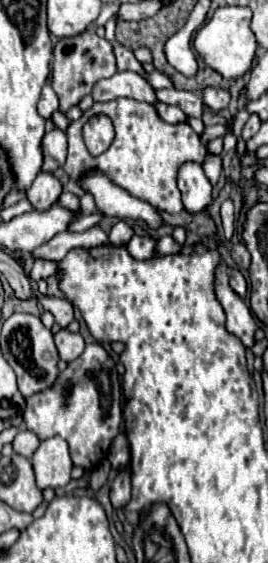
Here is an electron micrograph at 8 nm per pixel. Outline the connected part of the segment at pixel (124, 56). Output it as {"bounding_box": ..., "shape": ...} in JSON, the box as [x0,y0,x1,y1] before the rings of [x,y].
{"bounding_box":[113,40,147,78],"shape":[[[117,40],[113,42],[113,52],[115,52],[115,58],[117,58],[117,70],[133,70],[133,72],[139,72],[141,76],[147,78],[147,72],[141,68],[141,64],[135,60],[133,52],[127,50],[125,46],[117,44]]]}

